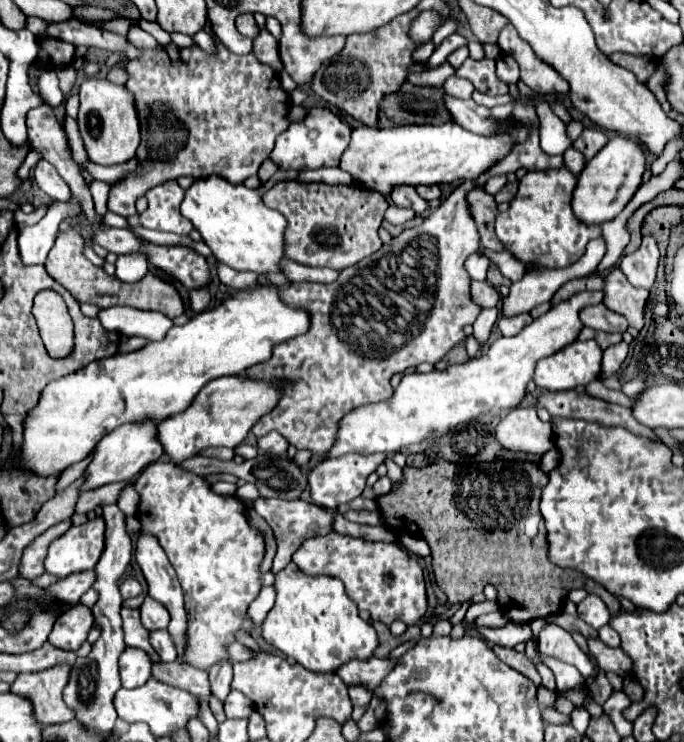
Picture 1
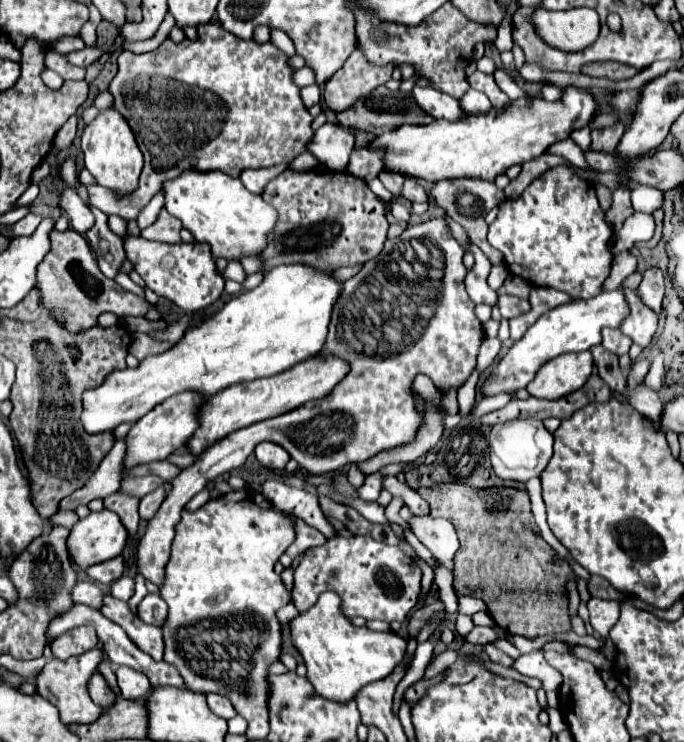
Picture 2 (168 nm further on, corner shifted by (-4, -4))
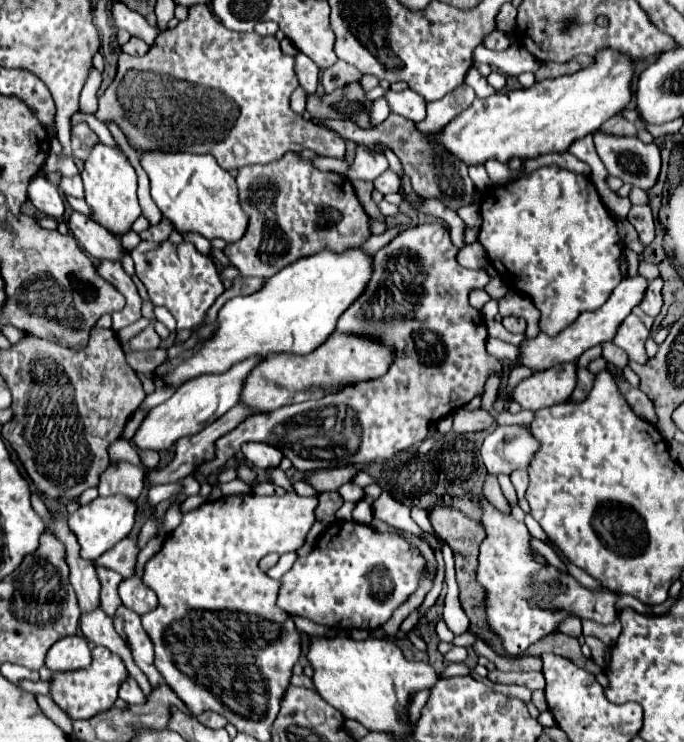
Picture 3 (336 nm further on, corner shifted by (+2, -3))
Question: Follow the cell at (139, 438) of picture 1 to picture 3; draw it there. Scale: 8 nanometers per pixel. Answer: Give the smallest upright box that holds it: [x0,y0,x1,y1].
[131,357,261,451]

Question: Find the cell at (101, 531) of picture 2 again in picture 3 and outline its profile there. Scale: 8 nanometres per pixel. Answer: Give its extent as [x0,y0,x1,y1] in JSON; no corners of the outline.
[69,495,135,561]

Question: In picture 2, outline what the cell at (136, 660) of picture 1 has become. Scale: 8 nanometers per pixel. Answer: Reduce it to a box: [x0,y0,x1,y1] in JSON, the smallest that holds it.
[117,666,151,700]

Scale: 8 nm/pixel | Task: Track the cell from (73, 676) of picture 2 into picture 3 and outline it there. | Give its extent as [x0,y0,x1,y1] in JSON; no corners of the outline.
[49,647,127,719]

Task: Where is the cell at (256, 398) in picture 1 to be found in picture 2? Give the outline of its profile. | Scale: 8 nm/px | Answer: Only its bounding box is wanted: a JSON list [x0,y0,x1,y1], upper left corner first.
[187,356,349,454]

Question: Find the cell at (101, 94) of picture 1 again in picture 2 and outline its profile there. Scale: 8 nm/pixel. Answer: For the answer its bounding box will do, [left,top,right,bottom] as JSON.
[81,106,143,198]

